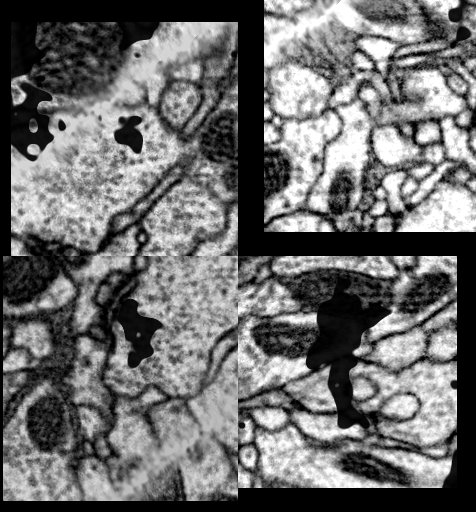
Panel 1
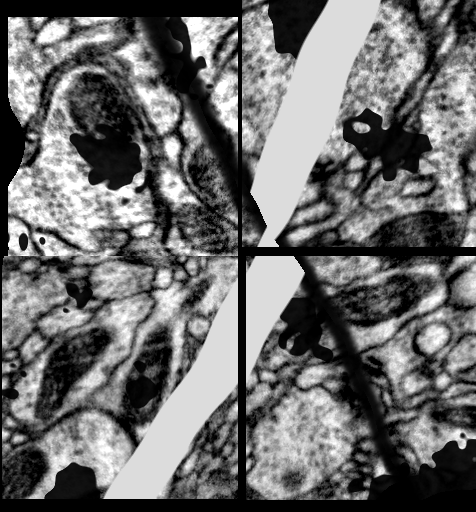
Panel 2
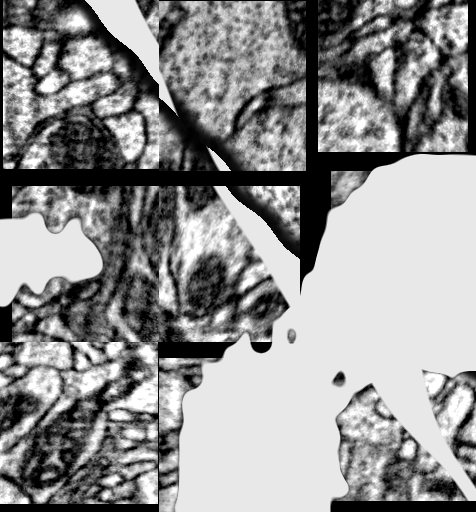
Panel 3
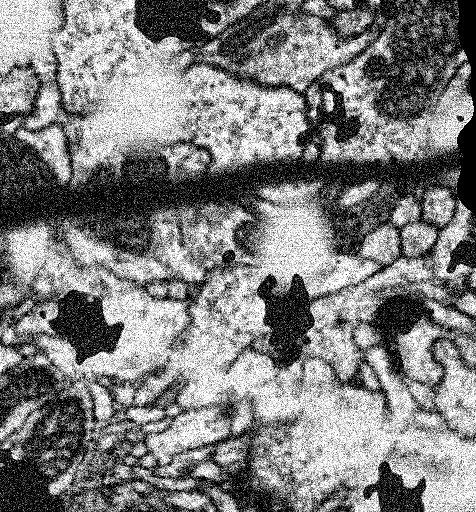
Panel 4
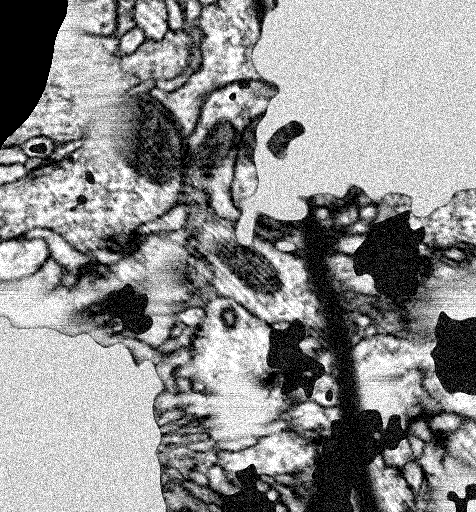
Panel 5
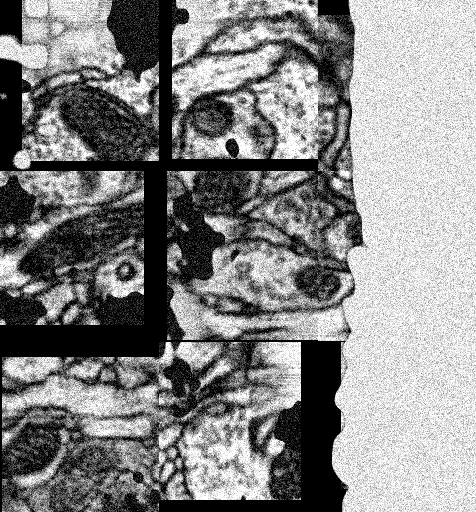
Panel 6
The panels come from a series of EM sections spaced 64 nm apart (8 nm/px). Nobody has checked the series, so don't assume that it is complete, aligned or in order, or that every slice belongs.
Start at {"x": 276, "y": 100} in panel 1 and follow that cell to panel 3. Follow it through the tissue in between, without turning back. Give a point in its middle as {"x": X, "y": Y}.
{"x": 38, "y": 350}

